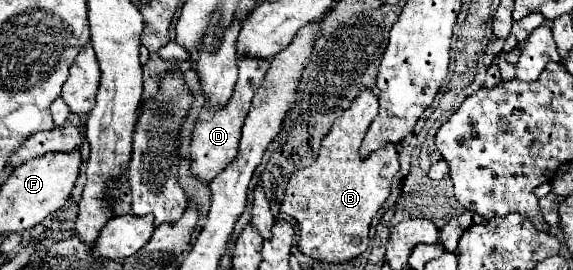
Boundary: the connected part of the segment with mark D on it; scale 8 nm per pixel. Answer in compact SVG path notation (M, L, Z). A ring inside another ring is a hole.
M243 57L239 61L239 79L235 83L231 101L217 111L207 111L205 119L197 119L195 131L193 131L193 141L191 141L191 171L201 181L209 183L217 173L221 173L225 169L227 163L231 163L235 159L235 153L239 149L243 121L249 113L249 105L255 95L255 89L259 89L259 81L263 81L267 69L269 69L269 61L263 61L257 57Z

